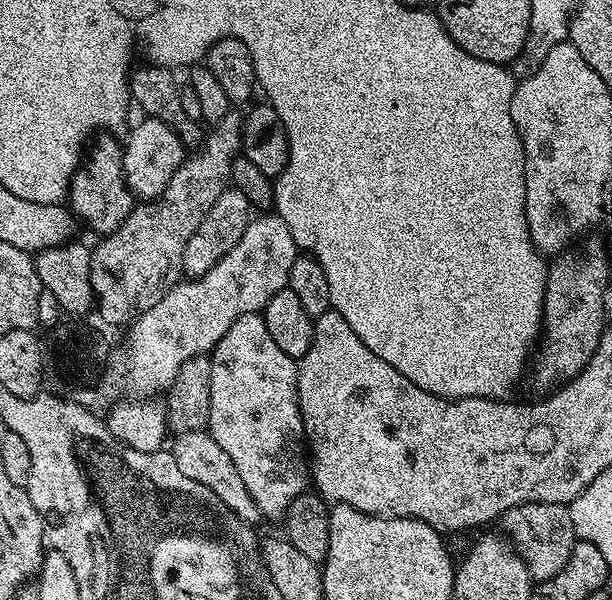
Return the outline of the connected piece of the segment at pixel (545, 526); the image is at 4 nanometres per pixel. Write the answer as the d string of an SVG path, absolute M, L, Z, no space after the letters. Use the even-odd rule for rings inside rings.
M529 502L506 511L500 519L501 533L509 538L513 548L524 560L531 579L543 582L564 564L568 564L568 556L572 556L572 548L576 541L572 516L566 506L560 504L544 504L543 502Z

